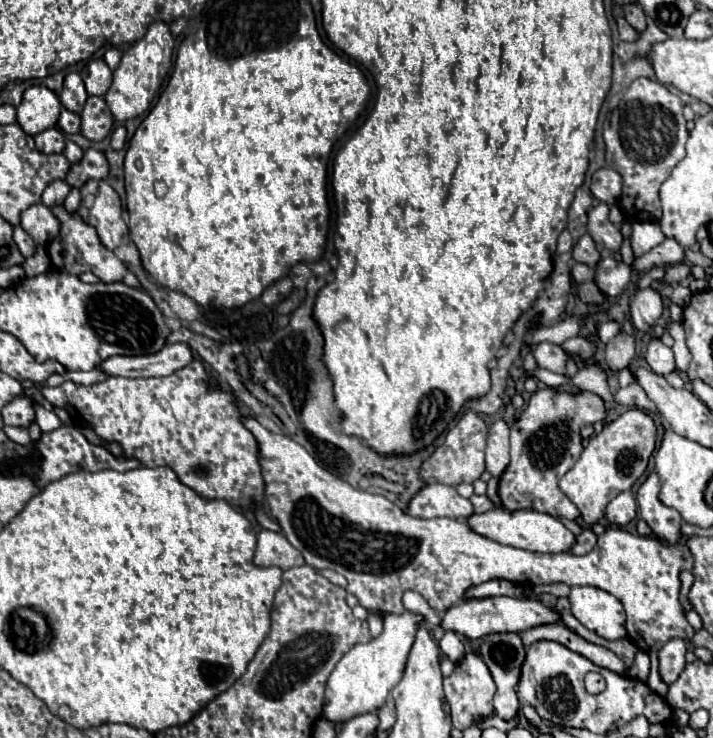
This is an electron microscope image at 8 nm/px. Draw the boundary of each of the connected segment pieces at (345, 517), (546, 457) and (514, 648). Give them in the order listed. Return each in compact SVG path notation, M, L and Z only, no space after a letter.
M241 416L241 422L259 444L265 500L269 512L279 520L283 534L303 552L309 566L343 574L347 578L347 592L357 596L367 612L401 612L401 596L405 590L419 592L433 610L443 612L443 608L459 604L469 588L489 580L509 580L519 586L553 582L595 586L613 594L623 604L629 638L651 656L647 684L659 696L667 694L667 684L659 674L659 648L671 638L691 642L695 632L679 604L679 572L693 568L691 552L683 542L669 546L657 538L633 536L627 530L611 526L599 536L597 546L583 556L569 552L539 554L503 546L473 532L465 520L419 520L385 496L351 488L347 482L323 470L313 456L289 436L267 430L253 416Z
M537 390L527 408L511 426L511 462L499 480L499 498L509 510L537 510L569 520L579 518L577 506L559 490L561 476L573 468L583 452L581 428L605 420L605 402L591 392L567 394L559 390Z
M517 632L487 634L481 640L479 656L487 664L491 676L493 676L493 680L497 684L497 692L495 692L495 714L499 718L503 718L503 720L513 718L521 710L521 704L519 704L519 698L517 698L517 686L519 686L519 678L521 678L521 666L525 662L525 646L523 646L521 636Z

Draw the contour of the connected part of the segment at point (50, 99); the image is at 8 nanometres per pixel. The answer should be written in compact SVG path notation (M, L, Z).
M31 86L25 90L21 106L17 108L17 122L21 116L21 128L35 136L47 128L57 126L61 114L61 102L55 92L45 86Z

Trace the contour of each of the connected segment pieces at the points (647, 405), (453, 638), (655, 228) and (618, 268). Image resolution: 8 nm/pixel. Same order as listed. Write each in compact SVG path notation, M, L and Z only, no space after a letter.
M633 382L633 384L627 386L627 388L621 388L621 390L615 394L615 402L621 402L623 406L643 408L643 410L647 410L647 412L659 412L657 406L647 398L645 390L643 390L637 382Z
M447 630L445 636L439 640L439 648L455 664L465 656L465 644L463 644L463 640L455 632L451 632L451 630Z
M637 222L637 224L633 224L633 234L629 238L635 258L643 256L645 252L655 248L663 240L665 240L665 236L663 236L659 224L655 224L655 222Z
M603 258L597 264L597 276L595 282L607 296L617 296L625 290L625 286L631 280L631 266L625 262L617 262L613 258Z

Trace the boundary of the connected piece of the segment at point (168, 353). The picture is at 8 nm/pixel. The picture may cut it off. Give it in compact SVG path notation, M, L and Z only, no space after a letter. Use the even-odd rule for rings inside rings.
M165 344L155 354L141 356L111 356L103 360L97 370L107 376L125 378L149 378L149 376L169 376L193 360L191 348L187 344Z

